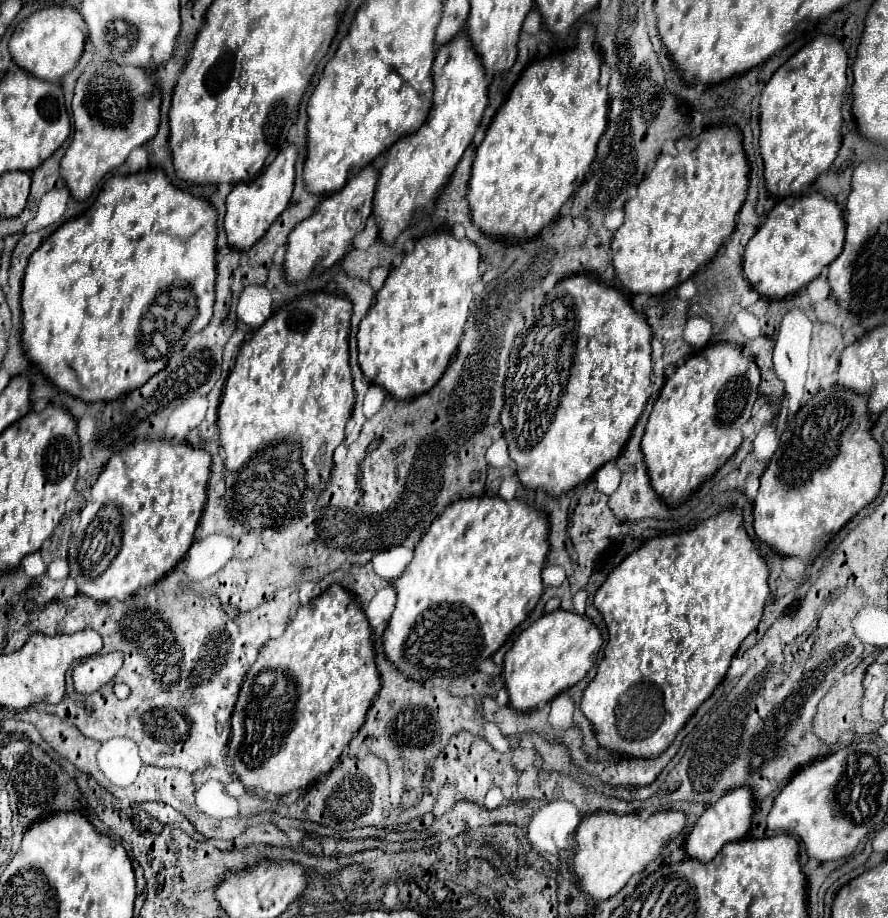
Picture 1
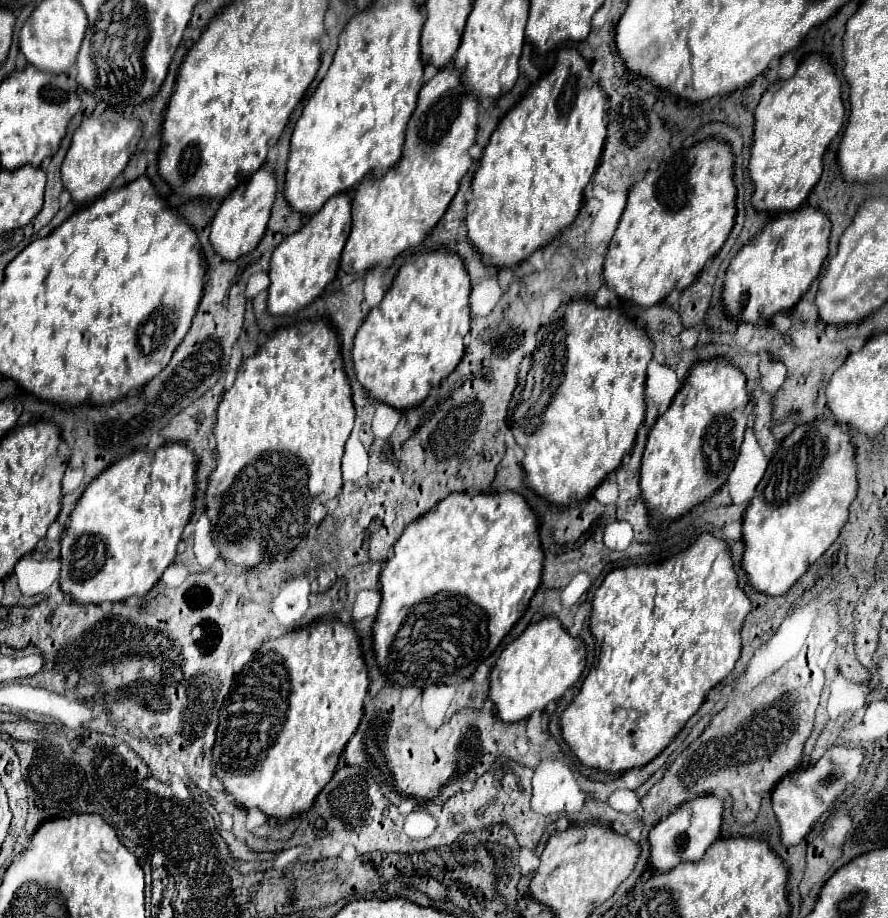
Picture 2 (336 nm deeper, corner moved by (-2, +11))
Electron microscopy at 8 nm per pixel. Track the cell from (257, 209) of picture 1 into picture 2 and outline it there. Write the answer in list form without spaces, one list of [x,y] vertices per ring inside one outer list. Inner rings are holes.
[[[263,165],[259,171],[255,171],[255,175],[249,175],[247,179],[243,179],[243,183],[239,183],[239,187],[231,195],[227,195],[227,199],[223,199],[211,223],[211,235],[209,235],[213,249],[223,259],[229,259],[229,261],[239,259],[257,247],[257,243],[265,233],[269,213],[275,203],[275,193],[277,193],[275,171],[269,165]]]

